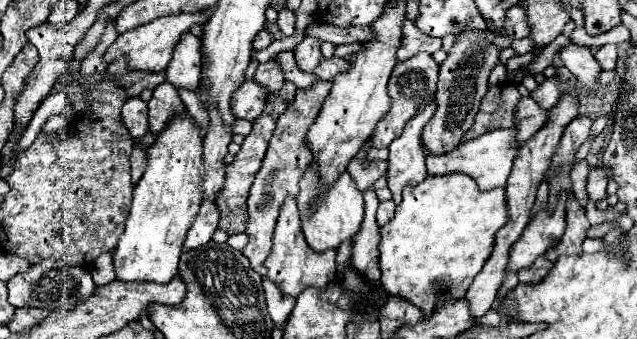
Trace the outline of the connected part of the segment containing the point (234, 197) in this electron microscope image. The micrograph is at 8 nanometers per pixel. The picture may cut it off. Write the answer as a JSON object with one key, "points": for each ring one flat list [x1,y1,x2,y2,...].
{"points":[[284,83,284,87,278,91,278,95,270,95,268,97,268,105,266,109,262,111,260,117,256,117,254,121,254,127,252,127,252,133,246,135,238,155,234,157,234,161,230,165,226,165,226,183,220,191,220,195,216,197,216,205,220,209,220,229,234,235,234,233,244,233,246,231,246,201,248,201,248,191,250,191,250,185,254,181,254,175,258,173,260,165,262,165,262,159,266,155,266,147,268,147,268,139,272,137,272,131,274,131,274,123,276,119,286,111,286,107,290,105,290,101,294,101,294,95,296,95,296,85,294,83]]}

